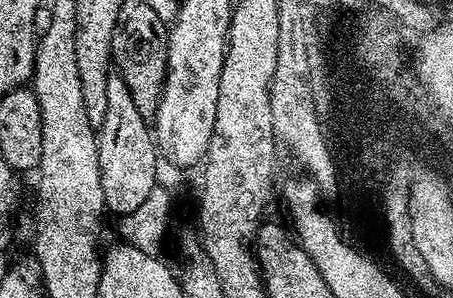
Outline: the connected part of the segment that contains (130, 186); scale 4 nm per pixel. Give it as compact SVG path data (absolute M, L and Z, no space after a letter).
M111 74L107 78L107 115L103 118L103 126L97 132L97 149L99 150L99 174L103 178L103 198L105 199L106 209L110 213L117 212L118 217L131 214L131 210L135 210L147 198L147 194L151 194L153 188L158 187L157 180L157 160L159 161L159 149L155 143L154 133L151 131L150 121L143 118L143 114L139 114L139 110L135 107L135 101L131 98L131 90L127 88L127 82L119 74Z

